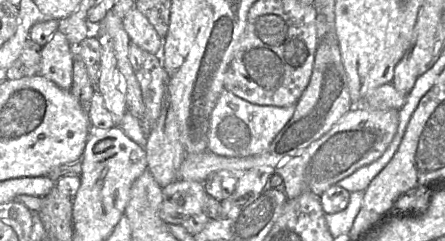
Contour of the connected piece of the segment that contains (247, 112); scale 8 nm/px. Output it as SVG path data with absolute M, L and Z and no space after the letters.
M224 89L210 115L207 149L227 157L257 155L268 148L295 108L296 104L286 107L253 104Z

